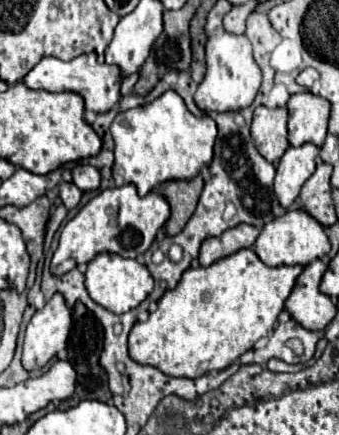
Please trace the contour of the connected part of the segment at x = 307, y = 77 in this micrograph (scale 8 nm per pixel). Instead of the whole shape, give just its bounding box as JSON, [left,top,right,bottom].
[297,67,319,87]

